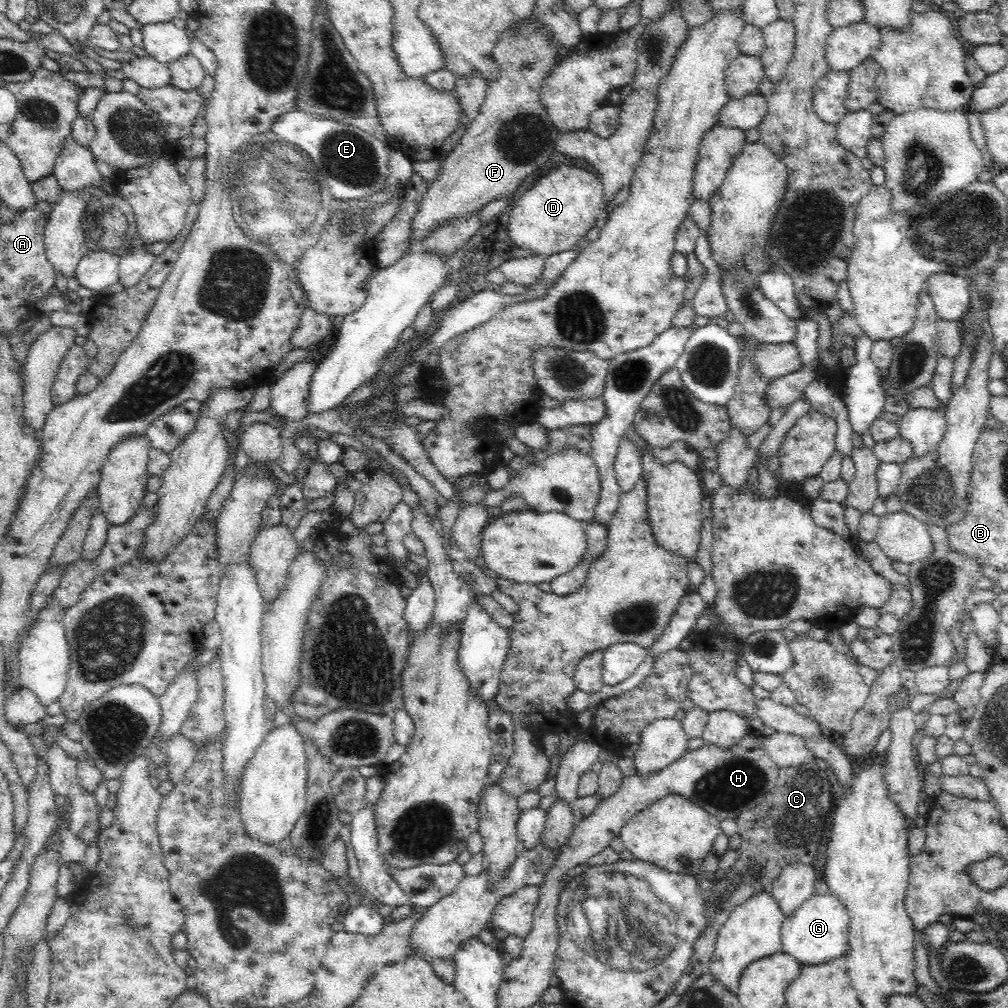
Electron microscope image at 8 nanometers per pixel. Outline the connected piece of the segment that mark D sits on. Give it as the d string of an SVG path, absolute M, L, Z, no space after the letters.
M561 163L509 206L508 240L518 248L550 257L572 249L580 238L595 226L603 204L602 181L584 168Z

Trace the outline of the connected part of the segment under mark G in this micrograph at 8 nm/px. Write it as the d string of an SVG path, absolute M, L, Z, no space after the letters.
M832 893L813 894L784 919L781 943L785 953L794 957L800 966L819 965L846 956L849 952L849 916L846 907Z

